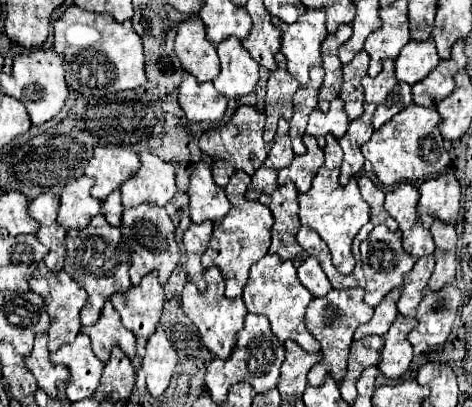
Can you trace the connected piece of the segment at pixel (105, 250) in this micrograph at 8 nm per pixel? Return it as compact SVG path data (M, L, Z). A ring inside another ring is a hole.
M96 215L92 223L86 227L86 231L68 231L66 239L66 263L64 271L76 279L80 287L86 289L88 301L82 307L82 325L94 325L100 319L104 301L110 299L114 293L126 293L132 289L128 269L130 269L130 251L122 243L120 229L112 227L102 215Z

